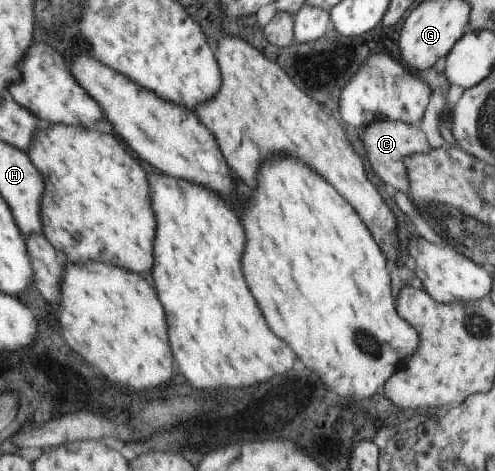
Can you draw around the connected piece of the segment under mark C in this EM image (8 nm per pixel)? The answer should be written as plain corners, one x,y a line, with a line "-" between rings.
378,119
369,122
359,133
363,142
366,158
374,174
379,180
395,192
405,192
408,178
405,173
404,158
409,154
424,153
431,149
426,142
426,136
418,126
409,125
402,121

